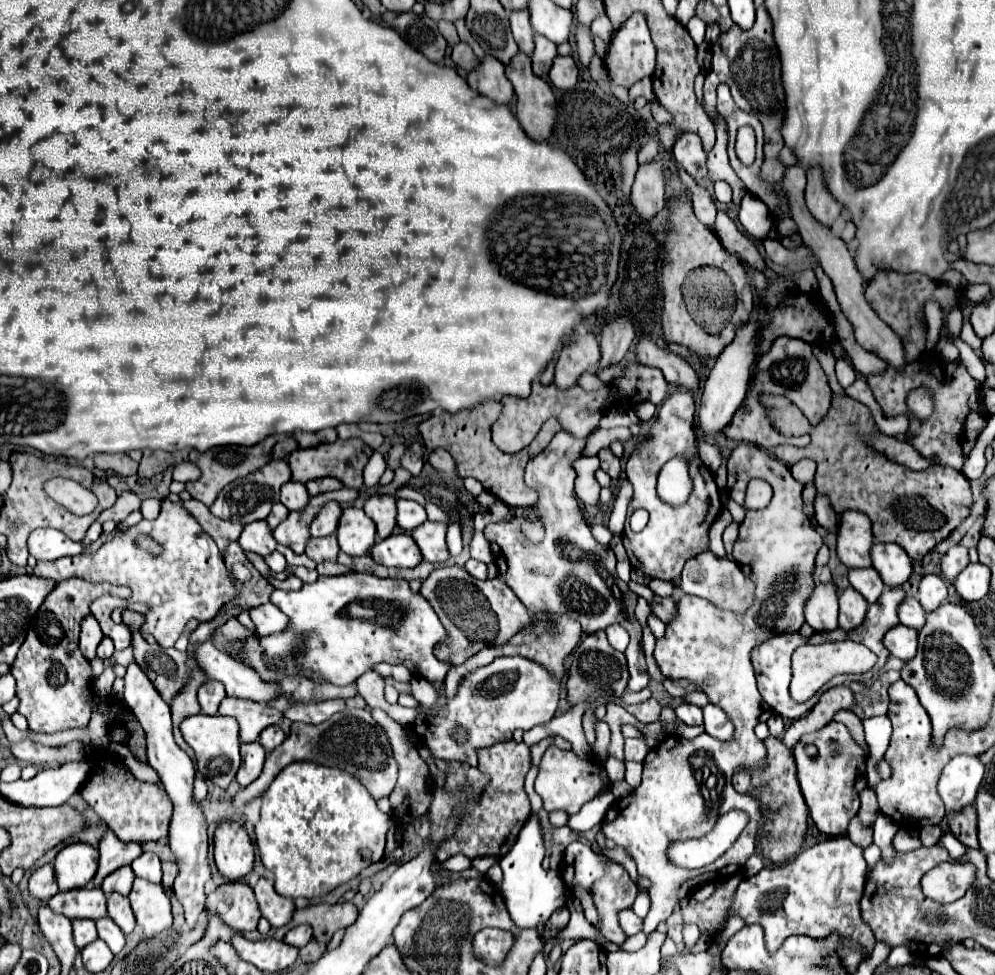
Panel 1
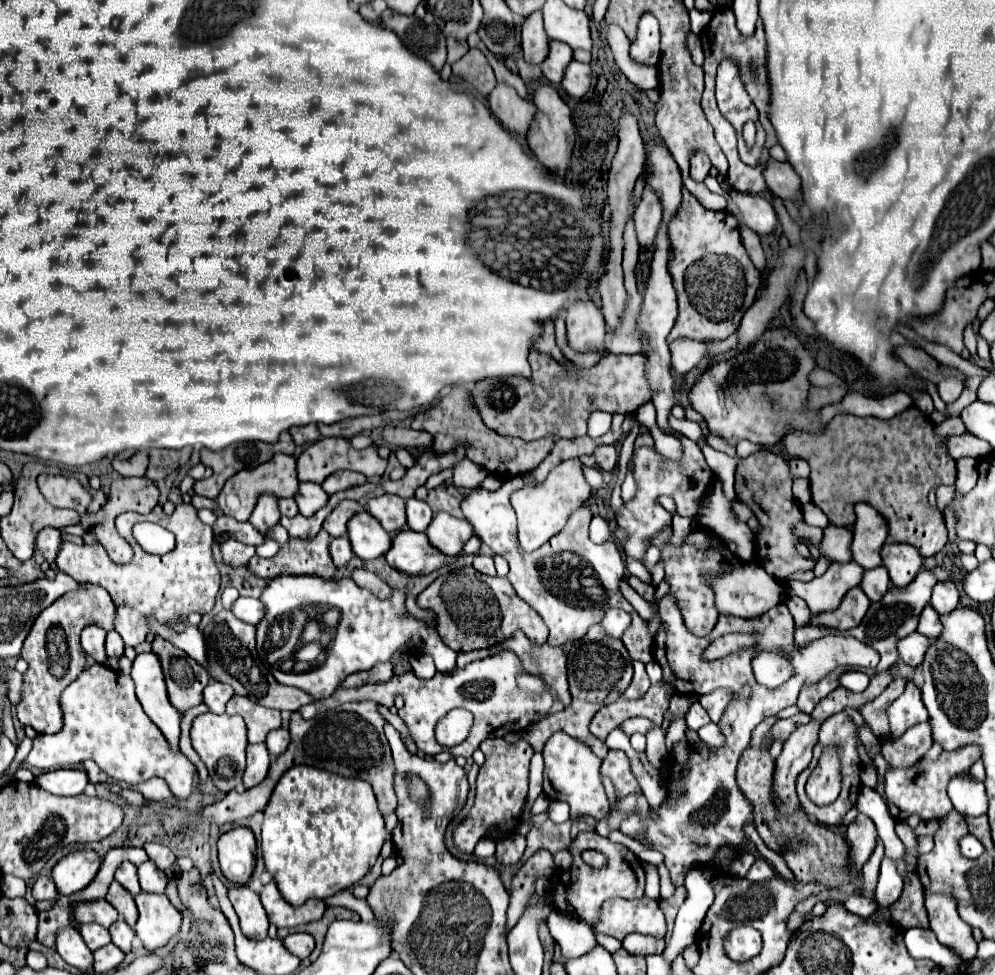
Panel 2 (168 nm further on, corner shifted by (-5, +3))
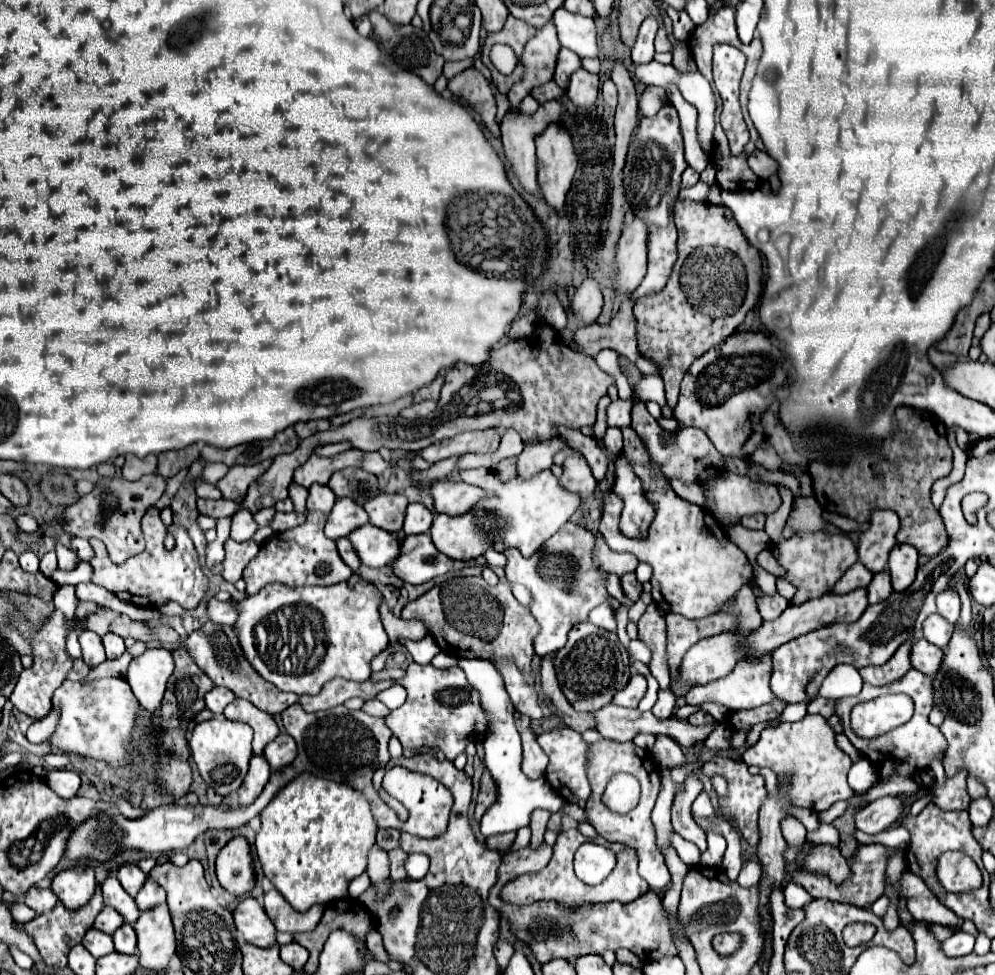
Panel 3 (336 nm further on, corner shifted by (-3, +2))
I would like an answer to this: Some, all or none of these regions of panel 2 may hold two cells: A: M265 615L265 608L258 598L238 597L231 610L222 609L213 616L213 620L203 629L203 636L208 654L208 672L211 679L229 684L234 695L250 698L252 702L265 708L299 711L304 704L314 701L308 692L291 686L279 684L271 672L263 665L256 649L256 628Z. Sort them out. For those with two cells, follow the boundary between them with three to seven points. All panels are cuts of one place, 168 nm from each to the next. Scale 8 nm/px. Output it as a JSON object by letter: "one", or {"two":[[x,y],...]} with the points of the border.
{"A":{"two":[[229,611],[244,622],[254,625]]}}

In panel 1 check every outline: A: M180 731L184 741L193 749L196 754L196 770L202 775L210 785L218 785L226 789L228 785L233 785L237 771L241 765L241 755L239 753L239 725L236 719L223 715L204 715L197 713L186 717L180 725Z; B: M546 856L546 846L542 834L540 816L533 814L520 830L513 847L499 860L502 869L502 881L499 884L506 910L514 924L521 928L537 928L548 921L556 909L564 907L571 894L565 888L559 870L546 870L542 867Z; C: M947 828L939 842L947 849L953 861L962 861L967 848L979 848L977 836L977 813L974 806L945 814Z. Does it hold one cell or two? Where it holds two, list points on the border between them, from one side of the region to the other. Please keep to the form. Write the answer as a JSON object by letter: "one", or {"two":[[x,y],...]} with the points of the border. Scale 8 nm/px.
{"A":"one","B":"one","C":{"two":[[945,830],[948,830],[966,848]]}}

